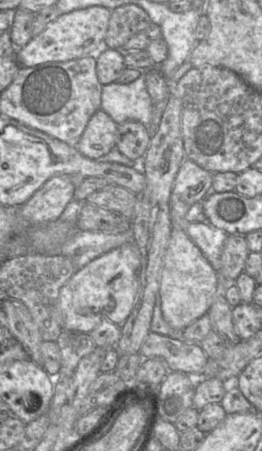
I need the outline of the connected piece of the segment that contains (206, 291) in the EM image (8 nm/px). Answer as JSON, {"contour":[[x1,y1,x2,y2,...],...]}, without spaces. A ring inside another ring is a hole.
{"contour":[[172,227,165,251,159,296,165,321,174,329,184,330,195,320,207,314,214,296,219,292,219,277,199,247,183,227]]}

